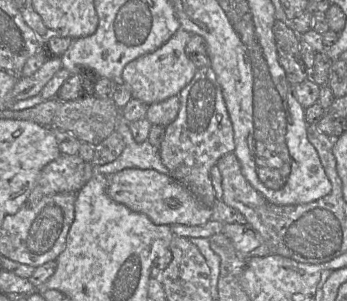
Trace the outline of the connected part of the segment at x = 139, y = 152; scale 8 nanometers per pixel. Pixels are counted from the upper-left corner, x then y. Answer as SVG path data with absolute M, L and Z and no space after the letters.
M122 110L117 119L115 131L122 136L125 148L121 155L113 162L93 166L94 175L111 175L129 168L154 169L160 173L170 175L170 170L161 161L158 148L151 145L148 140L142 143L137 143L134 140L129 128L129 122L125 121L122 116Z

